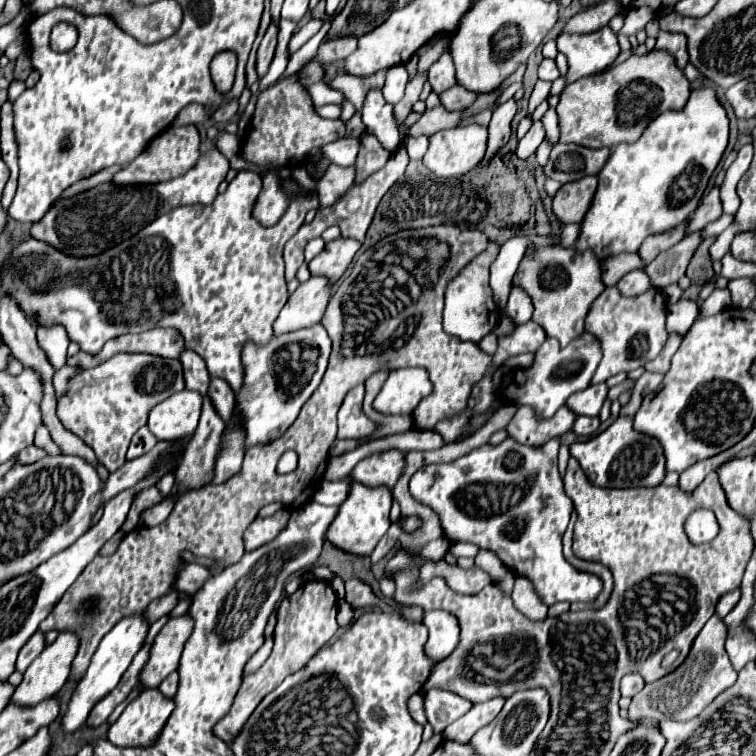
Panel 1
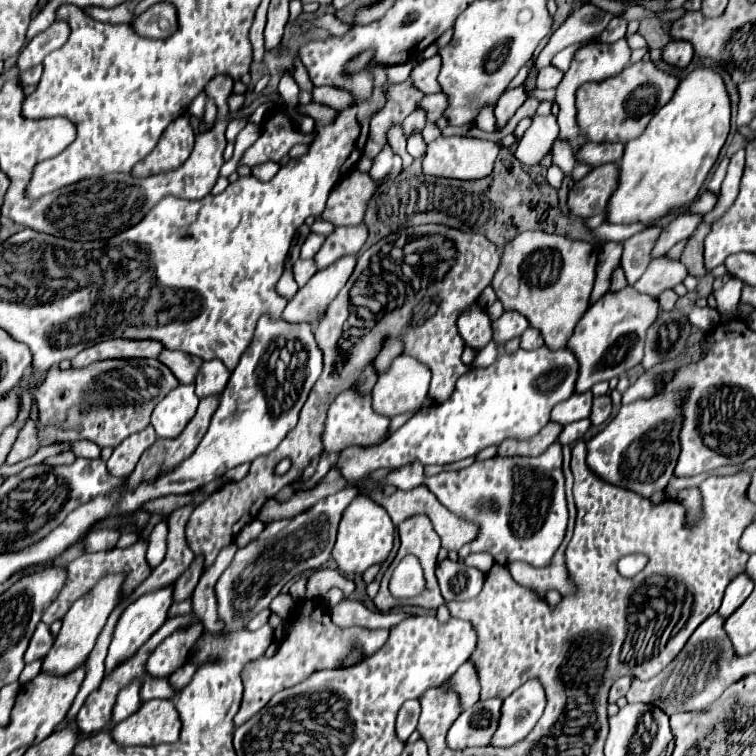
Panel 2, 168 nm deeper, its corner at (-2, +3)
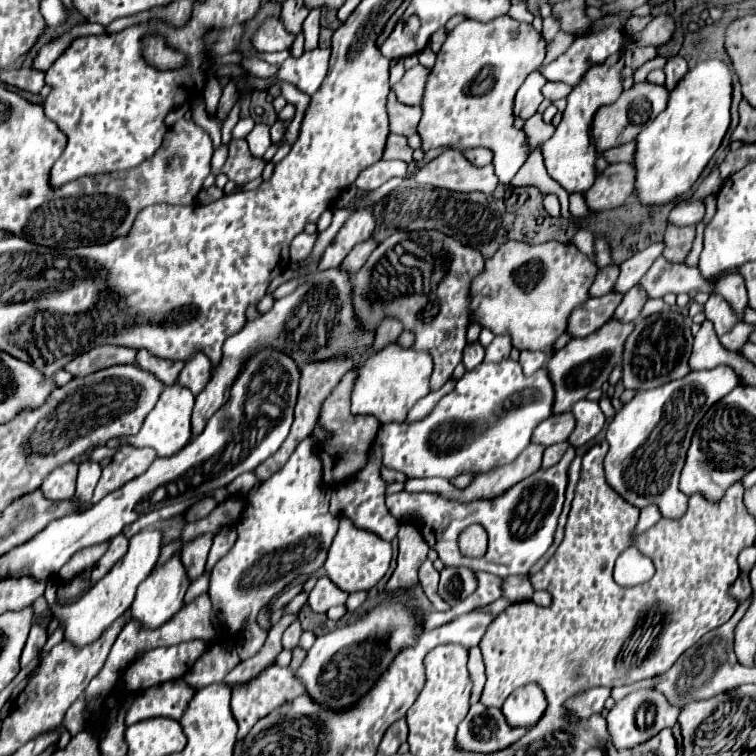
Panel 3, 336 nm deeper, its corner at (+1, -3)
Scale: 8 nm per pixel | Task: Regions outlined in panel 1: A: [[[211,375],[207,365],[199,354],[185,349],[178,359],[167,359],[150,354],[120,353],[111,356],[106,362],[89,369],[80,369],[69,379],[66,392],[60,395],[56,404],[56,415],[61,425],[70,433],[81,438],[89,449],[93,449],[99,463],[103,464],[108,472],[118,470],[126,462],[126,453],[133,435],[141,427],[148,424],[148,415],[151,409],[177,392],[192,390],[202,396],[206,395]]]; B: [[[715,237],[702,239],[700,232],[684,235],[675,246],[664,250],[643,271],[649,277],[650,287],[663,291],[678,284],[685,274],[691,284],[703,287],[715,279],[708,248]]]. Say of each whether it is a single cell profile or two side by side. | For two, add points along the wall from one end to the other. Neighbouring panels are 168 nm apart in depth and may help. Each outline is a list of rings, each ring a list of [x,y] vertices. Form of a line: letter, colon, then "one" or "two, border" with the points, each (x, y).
A: two, border (178, 358), (182, 373), (185, 388)
B: two, border (702, 239), (689, 258), (685, 270), (686, 273)

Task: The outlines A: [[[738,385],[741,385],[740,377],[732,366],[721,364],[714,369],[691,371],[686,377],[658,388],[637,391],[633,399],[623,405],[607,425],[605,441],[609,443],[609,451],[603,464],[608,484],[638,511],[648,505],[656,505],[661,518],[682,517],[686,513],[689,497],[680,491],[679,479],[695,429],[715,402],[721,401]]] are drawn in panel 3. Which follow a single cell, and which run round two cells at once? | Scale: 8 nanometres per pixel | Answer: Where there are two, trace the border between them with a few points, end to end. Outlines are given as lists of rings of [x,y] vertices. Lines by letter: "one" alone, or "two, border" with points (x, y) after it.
A: one

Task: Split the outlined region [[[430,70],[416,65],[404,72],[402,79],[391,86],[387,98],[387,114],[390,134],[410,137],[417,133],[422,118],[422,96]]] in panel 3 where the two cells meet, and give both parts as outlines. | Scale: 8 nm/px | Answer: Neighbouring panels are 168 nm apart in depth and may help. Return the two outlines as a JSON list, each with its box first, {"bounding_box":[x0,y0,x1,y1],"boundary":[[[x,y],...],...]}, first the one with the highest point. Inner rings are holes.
[{"bounding_box":[391,64,430,106],"boundary":[[[417,64],[404,72],[402,79],[391,86],[391,92],[404,105],[420,106],[428,74],[430,74],[430,70]]]},{"bounding_box":[387,92,422,138],"boundary":[[[390,92],[387,98],[387,114],[390,134],[408,138],[417,133],[417,126],[422,118],[422,108],[419,106],[404,105]]]}]

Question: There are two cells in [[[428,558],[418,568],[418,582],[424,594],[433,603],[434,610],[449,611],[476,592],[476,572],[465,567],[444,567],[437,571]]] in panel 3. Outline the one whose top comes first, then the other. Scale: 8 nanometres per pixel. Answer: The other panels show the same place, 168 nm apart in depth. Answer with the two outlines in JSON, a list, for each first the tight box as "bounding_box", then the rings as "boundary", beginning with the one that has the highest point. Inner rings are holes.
[{"bounding_box":[418,558,452,612],"boundary":[[[427,558],[418,568],[419,586],[421,586],[424,594],[433,603],[434,610],[439,612],[449,611],[452,609],[452,605],[448,605],[438,593],[440,573],[433,567],[433,563]]]},{"bounding_box":[438,566,477,606],"boundary":[[[450,566],[444,567],[439,573],[438,593],[448,605],[455,606],[476,592],[477,577],[472,569]]]}]

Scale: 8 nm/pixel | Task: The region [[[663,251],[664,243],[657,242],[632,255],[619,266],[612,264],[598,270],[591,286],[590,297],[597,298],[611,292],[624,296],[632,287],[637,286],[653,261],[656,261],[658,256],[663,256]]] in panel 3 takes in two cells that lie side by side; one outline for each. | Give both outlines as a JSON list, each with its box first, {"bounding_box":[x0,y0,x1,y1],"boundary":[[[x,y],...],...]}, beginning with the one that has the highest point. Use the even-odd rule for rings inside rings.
[{"bounding_box":[612,242,664,296],"boundary":[[[657,242],[632,255],[627,261],[619,265],[619,274],[614,283],[612,292],[620,293],[624,296],[632,287],[637,286],[640,279],[646,274],[653,261],[658,256],[663,256],[664,243]]]},{"bounding_box":[590,264,619,298],"boundary":[[[612,264],[612,266],[603,267],[603,269],[598,270],[595,276],[595,281],[591,286],[590,297],[597,298],[606,294],[611,294],[618,274],[619,266],[615,264]]]}]

